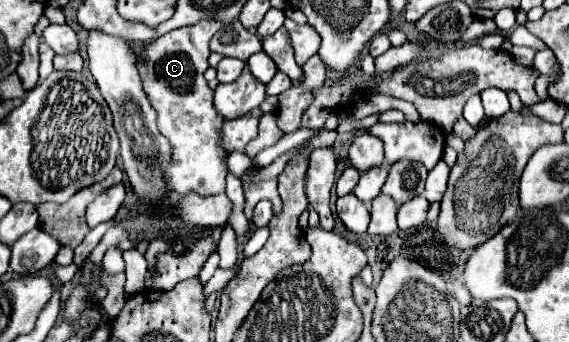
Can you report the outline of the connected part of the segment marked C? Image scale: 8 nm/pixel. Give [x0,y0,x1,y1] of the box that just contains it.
[137,19,225,197]

